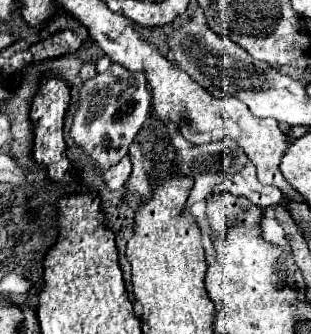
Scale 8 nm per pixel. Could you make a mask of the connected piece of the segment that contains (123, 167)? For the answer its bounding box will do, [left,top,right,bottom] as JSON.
[103,156,131,190]

